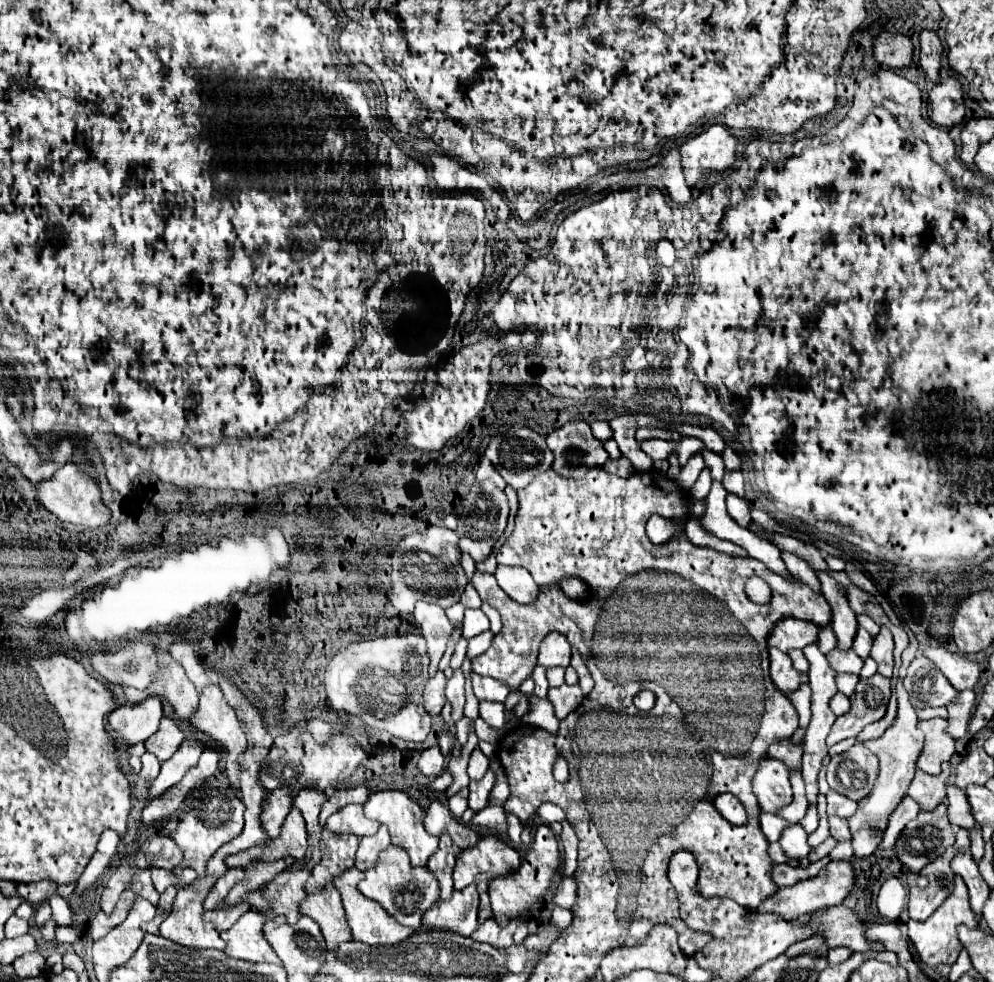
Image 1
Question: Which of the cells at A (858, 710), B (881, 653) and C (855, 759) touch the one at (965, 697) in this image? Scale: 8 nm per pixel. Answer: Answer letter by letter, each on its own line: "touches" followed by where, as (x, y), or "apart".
A: apart
B: apart
C: apart

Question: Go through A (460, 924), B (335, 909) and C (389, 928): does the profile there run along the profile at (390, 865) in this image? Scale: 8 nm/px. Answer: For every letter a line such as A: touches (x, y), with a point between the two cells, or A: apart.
A: touches (430, 905)
B: apart
C: touches (374, 900)

